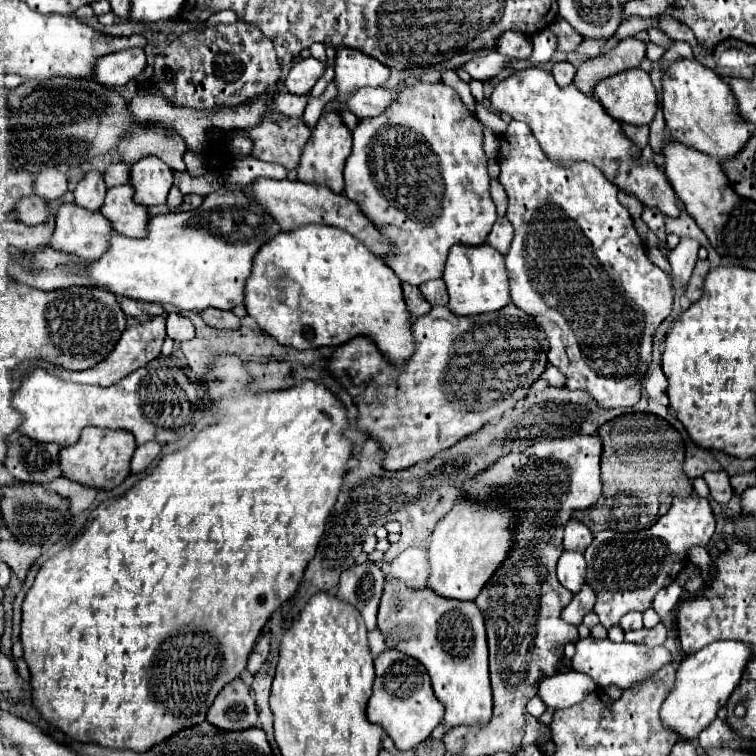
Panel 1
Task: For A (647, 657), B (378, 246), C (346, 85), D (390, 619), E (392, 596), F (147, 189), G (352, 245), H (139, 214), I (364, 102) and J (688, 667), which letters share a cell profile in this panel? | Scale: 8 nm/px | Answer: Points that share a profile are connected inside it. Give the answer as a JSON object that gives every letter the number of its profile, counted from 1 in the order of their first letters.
{"A":1,"B":2,"C":3,"D":4,"E":4,"F":5,"G":6,"H":7,"I":8,"J":9}

